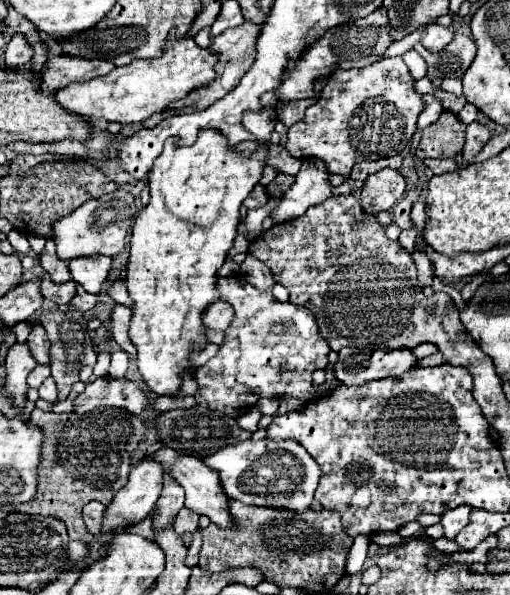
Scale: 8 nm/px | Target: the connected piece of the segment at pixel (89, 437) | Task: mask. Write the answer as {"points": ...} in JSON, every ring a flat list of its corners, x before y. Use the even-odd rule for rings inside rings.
{"points":[[35,408,31,414,31,424,43,432,37,480,39,490,35,496,41,498,41,514,63,520,69,538,81,540,87,534,87,526,81,518,81,508,91,500,109,504,117,490,127,484,131,458,147,426,143,420,133,414,125,414,123,410,93,410,87,414,87,418,83,418,75,412,53,414,39,408]]}

